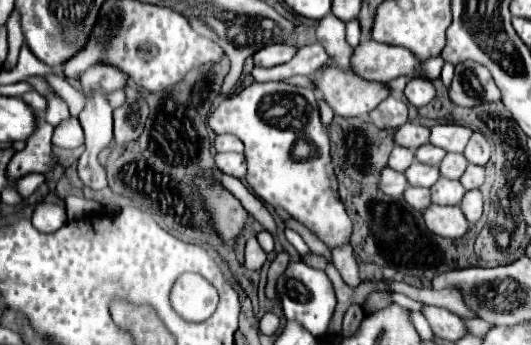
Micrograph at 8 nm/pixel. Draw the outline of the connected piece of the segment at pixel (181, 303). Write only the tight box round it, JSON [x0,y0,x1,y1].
[170,274,218,322]

